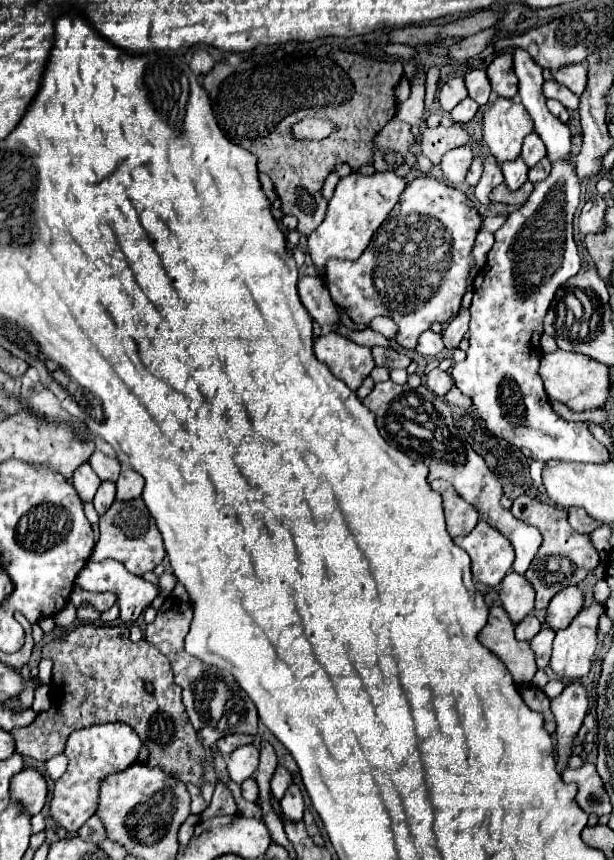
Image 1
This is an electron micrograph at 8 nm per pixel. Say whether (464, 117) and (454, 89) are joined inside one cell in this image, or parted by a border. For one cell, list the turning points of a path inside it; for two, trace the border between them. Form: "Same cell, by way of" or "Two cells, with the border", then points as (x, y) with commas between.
Two cells, with the border (449, 112), (462, 99), (466, 99), (469, 96)

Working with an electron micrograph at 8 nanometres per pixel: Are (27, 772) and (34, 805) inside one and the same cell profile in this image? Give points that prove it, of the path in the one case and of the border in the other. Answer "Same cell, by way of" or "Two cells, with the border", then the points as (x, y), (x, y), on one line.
Same cell, by way of (39, 789)

